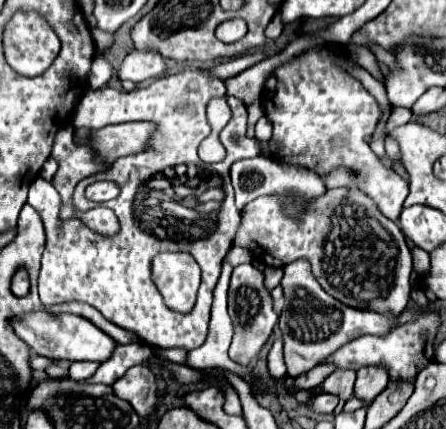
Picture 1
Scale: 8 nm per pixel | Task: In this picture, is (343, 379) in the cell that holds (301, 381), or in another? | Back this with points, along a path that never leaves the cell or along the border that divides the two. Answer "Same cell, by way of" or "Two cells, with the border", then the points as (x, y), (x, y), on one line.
Two cells, with the border (319, 390), (322, 382), (332, 372), (335, 372), (335, 369)

